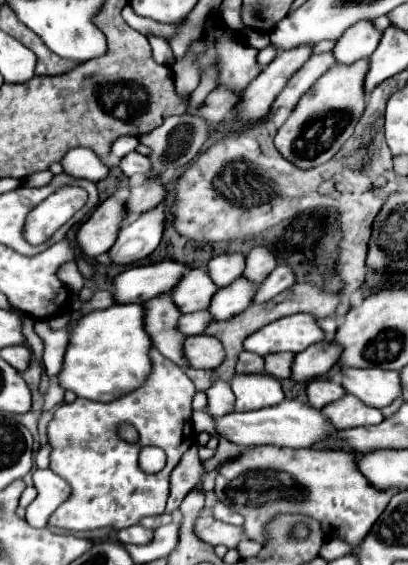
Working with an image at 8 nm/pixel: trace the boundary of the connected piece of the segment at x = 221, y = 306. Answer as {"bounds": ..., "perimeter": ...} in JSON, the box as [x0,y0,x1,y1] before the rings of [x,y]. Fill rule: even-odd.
{"bounds":[208,277,256,321],"perimeter":[[[238,277],[234,283],[214,293],[214,299],[208,305],[208,313],[214,317],[214,321],[224,321],[242,313],[250,305],[250,295],[254,295],[254,287],[256,285],[248,279]]]}

